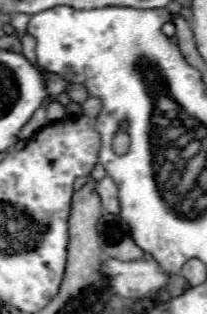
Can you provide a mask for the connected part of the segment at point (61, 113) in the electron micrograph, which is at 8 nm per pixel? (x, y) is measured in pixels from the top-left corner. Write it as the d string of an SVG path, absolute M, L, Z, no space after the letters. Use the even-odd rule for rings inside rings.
M52 101L48 107L46 107L46 119L48 123L54 123L54 121L60 121L66 117L66 111L64 107L58 103L58 101Z

